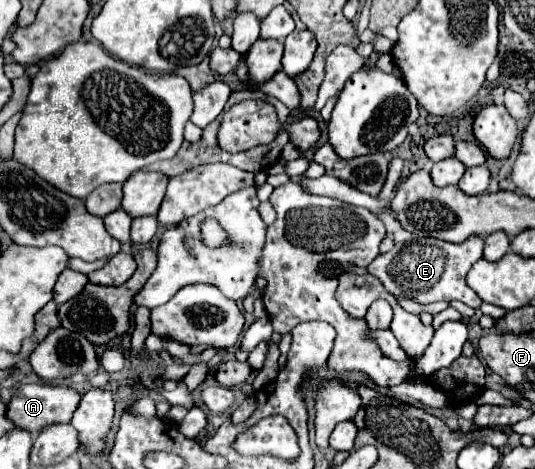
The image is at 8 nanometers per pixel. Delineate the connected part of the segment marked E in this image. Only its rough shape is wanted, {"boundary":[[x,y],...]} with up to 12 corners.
{"boundary":[[483,238],[395,244],[367,272],[419,304],[481,298],[465,276]]}

